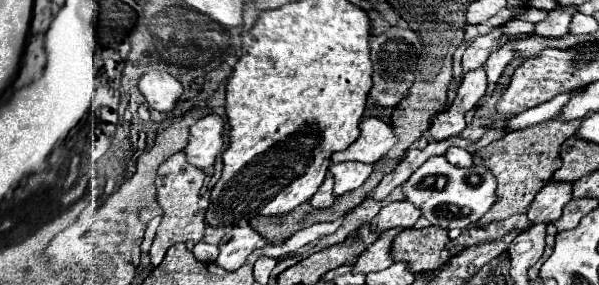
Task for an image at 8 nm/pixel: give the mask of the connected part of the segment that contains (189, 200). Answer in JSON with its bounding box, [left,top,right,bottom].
[149,151,207,265]

